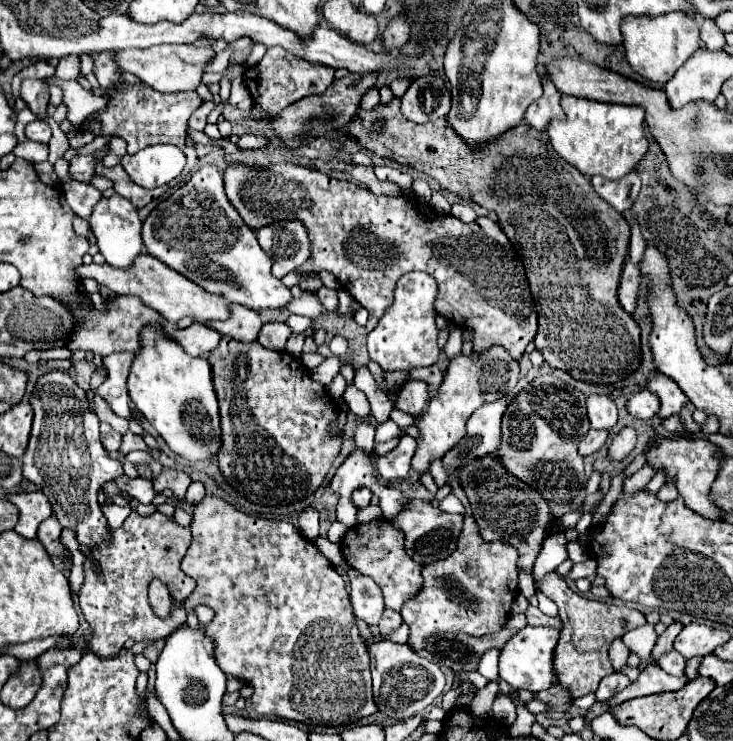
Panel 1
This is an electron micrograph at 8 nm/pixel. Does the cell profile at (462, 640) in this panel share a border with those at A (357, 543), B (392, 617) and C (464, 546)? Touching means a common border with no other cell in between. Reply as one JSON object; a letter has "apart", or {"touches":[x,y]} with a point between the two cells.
{"A":"apart","B":"apart","C":{"touches":[461,632]}}

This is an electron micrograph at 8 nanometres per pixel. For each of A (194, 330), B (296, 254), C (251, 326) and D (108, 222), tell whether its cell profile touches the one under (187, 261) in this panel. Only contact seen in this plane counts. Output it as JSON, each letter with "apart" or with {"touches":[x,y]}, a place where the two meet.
{"A":"apart","B":{"touches":[266,255]},"C":{"touches":[245,306]},"D":{"touches":[141,236]}}

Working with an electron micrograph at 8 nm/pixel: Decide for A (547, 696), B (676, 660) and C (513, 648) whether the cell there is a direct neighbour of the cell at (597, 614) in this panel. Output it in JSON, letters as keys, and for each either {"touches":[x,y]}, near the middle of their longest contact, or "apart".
{"A":{"touches":[566,691]},"B":"apart","C":{"touches":[552,660]}}

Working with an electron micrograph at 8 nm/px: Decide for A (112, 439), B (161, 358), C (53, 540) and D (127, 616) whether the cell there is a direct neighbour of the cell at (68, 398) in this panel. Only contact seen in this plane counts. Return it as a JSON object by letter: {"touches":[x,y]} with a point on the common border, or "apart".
{"A":{"touches":[100,439]},"B":"apart","C":{"touches":[58,520]},"D":{"touches":[102,540]}}

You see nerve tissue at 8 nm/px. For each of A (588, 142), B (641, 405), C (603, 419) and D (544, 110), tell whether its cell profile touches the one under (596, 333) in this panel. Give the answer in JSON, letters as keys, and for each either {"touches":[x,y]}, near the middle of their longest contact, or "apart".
{"A":{"touches":[564,158]},"B":{"touches":[630,396]},"C":{"touches":[611,399]},"D":{"touches":[533,127]}}

